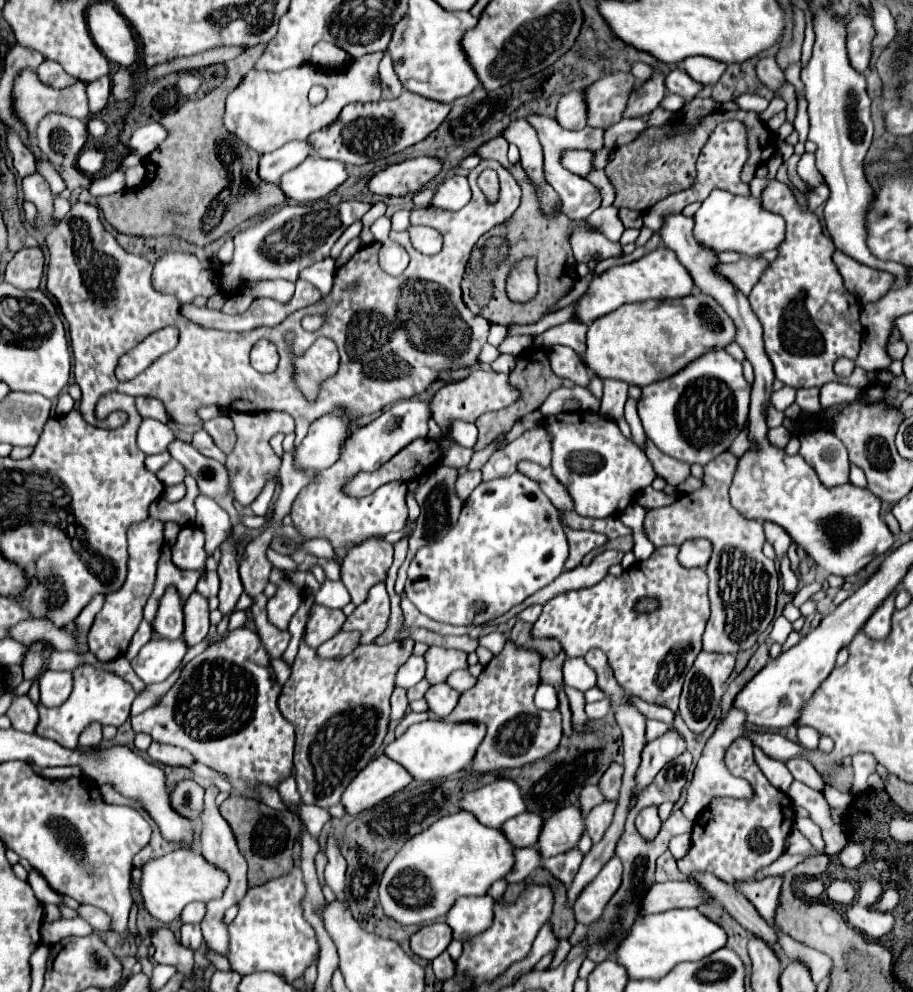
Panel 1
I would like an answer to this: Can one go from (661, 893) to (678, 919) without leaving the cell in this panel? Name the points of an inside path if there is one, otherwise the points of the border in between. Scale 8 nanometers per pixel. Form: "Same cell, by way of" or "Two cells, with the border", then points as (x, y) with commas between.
Two cells, with the border (640, 917), (653, 915), (659, 912), (666, 912), (667, 910), (674, 909), (697, 909)

